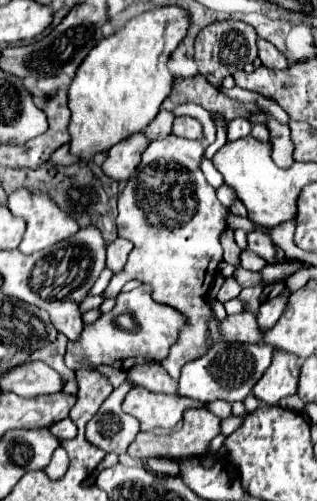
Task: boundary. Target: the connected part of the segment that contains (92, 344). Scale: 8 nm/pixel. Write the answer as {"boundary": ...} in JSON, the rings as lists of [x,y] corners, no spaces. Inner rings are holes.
{"boundary":[[[140,284],[132,292],[120,294],[116,298],[116,306],[112,312],[102,314],[94,324],[84,326],[80,342],[68,342],[68,350],[64,356],[64,362],[70,370],[88,368],[96,364],[110,364],[120,370],[128,370],[128,362],[134,364],[162,364],[166,360],[170,348],[178,342],[180,330],[186,326],[186,316],[182,312],[174,312],[174,308],[168,308],[168,304],[158,304],[152,300],[150,284]],[[120,314],[130,314],[134,320],[132,330],[124,330],[116,324],[116,318]]]}

